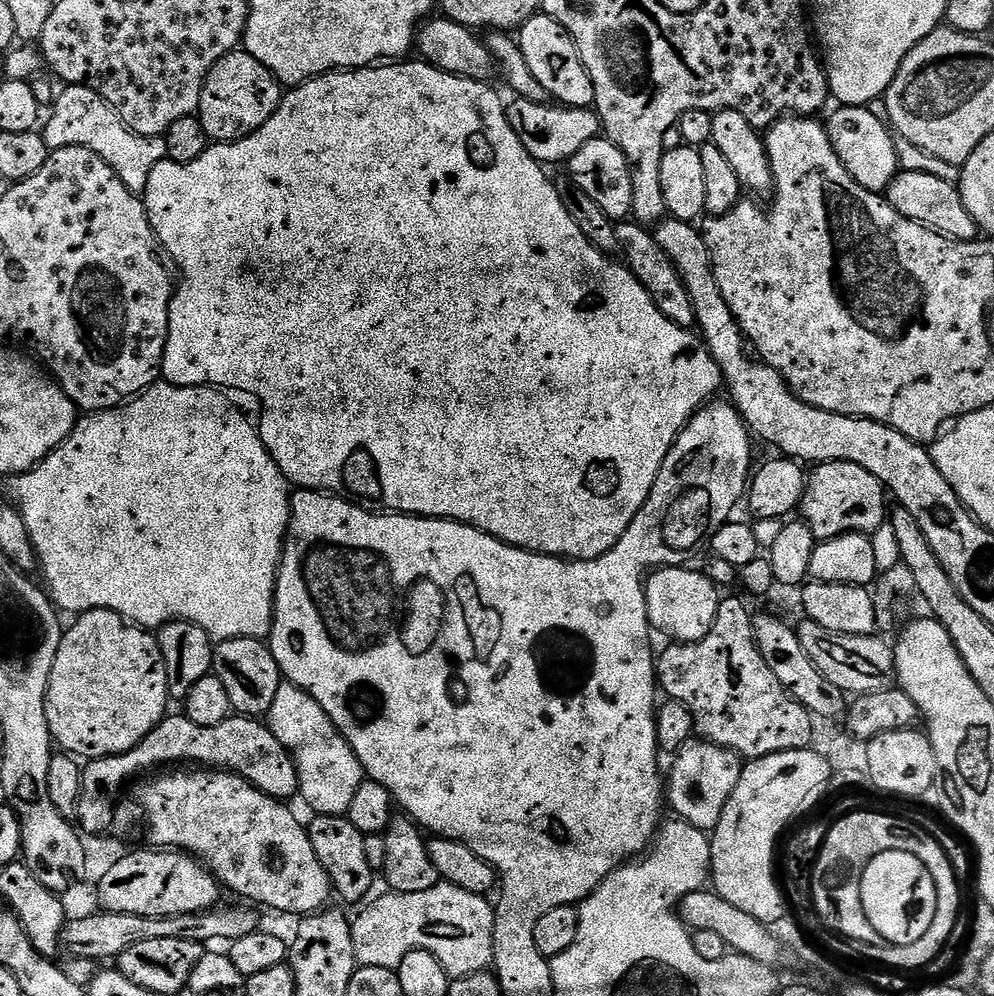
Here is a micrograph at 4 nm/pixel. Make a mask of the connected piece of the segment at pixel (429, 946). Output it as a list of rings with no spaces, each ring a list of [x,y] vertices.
[[[443,882],[430,886],[430,890],[418,890],[418,894],[402,894],[391,890],[385,893],[385,896],[377,895],[371,902],[365,903],[359,909],[361,912],[357,914],[356,920],[354,916],[351,921],[357,965],[366,968],[382,966],[395,970],[399,968],[402,958],[406,958],[406,954],[414,950],[426,950],[438,958],[444,973],[452,980],[461,980],[463,976],[473,976],[492,968],[496,910],[491,903],[487,904],[489,901],[485,897]]]

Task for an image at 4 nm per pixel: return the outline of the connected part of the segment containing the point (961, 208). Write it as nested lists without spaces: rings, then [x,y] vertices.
[[[897,171],[888,187],[886,199],[890,206],[894,206],[894,210],[898,210],[898,214],[932,229],[933,232],[939,232],[950,240],[977,239],[976,223],[970,210],[966,210],[966,202],[962,202],[959,187],[950,182],[942,182],[942,178],[934,178],[934,174]]]

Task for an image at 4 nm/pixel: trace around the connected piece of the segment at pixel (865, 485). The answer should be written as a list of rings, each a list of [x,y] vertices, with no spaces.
[[[826,462],[825,464],[815,465],[815,467],[807,473],[806,483],[804,485],[804,497],[800,500],[798,512],[804,523],[808,524],[812,533],[816,535],[817,541],[822,541],[829,540],[830,538],[838,538],[843,532],[862,532],[865,534],[877,532],[878,529],[886,523],[884,500],[886,501],[886,489],[883,484],[878,482],[878,478],[874,478],[874,474],[870,474],[870,470],[862,470],[862,466],[854,466],[854,462]]]

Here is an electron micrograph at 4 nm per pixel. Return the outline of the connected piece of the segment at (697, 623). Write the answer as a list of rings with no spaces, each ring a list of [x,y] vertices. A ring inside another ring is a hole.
[[[661,566],[647,577],[644,593],[648,623],[659,635],[661,632],[662,635],[669,636],[669,641],[693,644],[712,632],[722,593],[718,585],[703,571],[695,572],[688,568],[692,566],[676,567]]]

